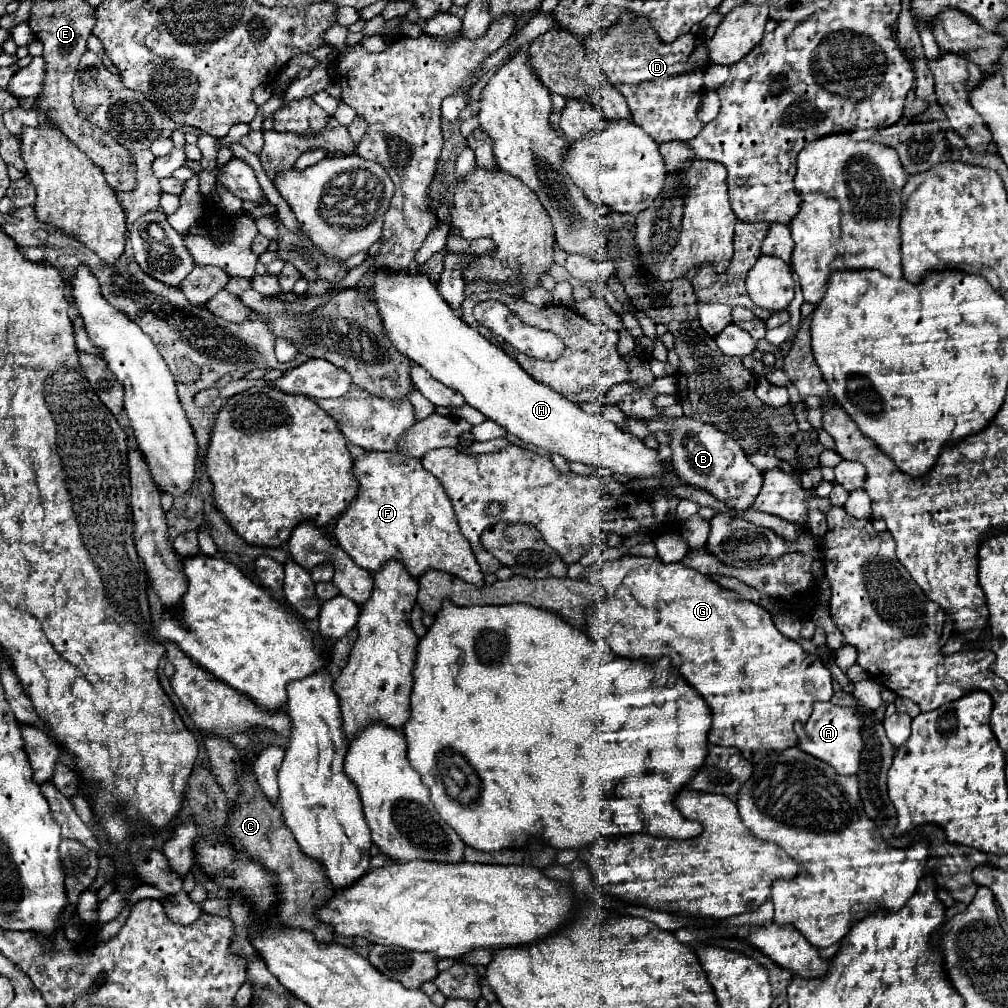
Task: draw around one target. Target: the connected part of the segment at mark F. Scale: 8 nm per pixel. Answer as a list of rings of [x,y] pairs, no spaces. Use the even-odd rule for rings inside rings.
[[[364,450],[364,456],[354,458],[352,474],[358,480],[360,490],[348,510],[338,516],[334,538],[356,564],[368,572],[376,572],[380,564],[396,558],[404,562],[406,570],[414,578],[436,568],[470,584],[484,584],[484,574],[480,572],[468,540],[458,528],[448,494],[436,476],[424,470],[420,458],[412,458],[402,452]]]

